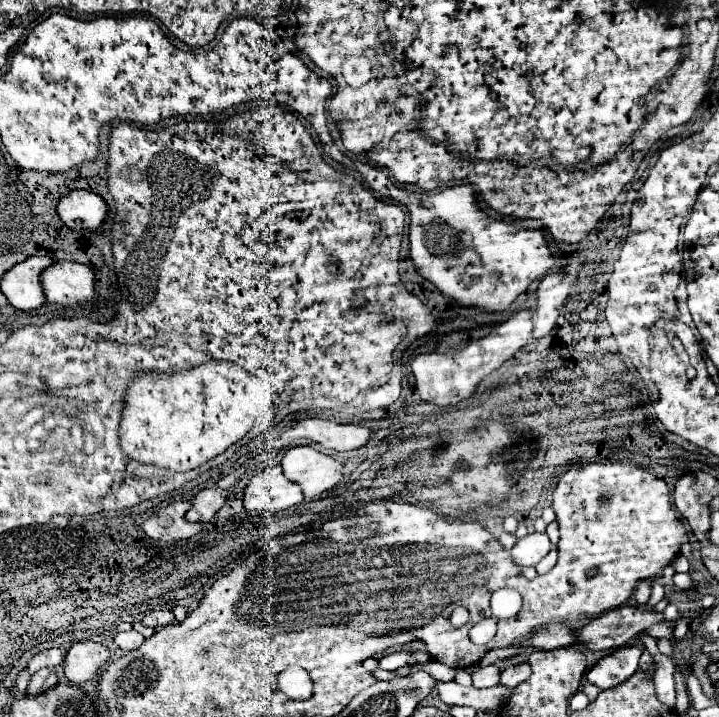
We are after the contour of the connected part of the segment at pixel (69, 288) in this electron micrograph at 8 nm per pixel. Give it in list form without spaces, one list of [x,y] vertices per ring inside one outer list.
[[[57,261],[41,273],[41,285],[49,303],[75,305],[95,299],[93,271],[75,261]]]

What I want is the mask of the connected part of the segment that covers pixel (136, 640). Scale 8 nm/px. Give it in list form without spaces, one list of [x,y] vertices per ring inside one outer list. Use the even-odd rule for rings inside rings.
[[[131,629],[131,631],[121,631],[121,633],[117,633],[113,641],[115,641],[117,647],[123,649],[123,651],[135,651],[137,647],[143,645],[145,637],[143,637],[141,633],[137,633],[135,629]]]

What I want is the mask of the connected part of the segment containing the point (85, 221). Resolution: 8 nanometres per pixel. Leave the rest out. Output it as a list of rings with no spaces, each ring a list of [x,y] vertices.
[[[79,189],[79,191],[67,193],[59,199],[57,213],[59,213],[61,221],[75,231],[97,229],[105,219],[107,205],[99,195]]]

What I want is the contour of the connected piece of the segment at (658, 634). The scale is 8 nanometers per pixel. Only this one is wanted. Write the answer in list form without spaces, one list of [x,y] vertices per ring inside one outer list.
[[[665,621],[665,623],[653,625],[653,627],[647,631],[647,635],[649,635],[649,637],[653,637],[653,639],[661,639],[661,637],[671,639],[671,637],[673,637],[673,627],[671,627],[671,623],[669,623],[669,621]]]

